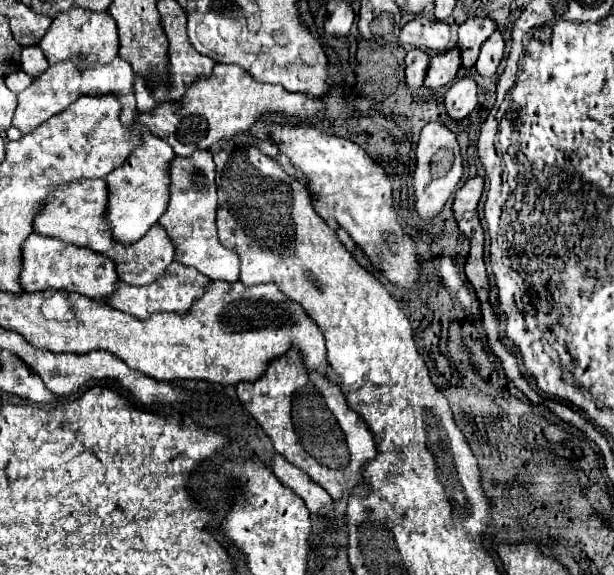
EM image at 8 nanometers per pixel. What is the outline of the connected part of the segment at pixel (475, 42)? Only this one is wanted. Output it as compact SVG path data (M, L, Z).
M468 18L464 24L460 24L458 30L458 48L460 48L460 58L462 58L462 68L468 70L474 66L480 46L492 32L496 30L496 24L490 18Z

